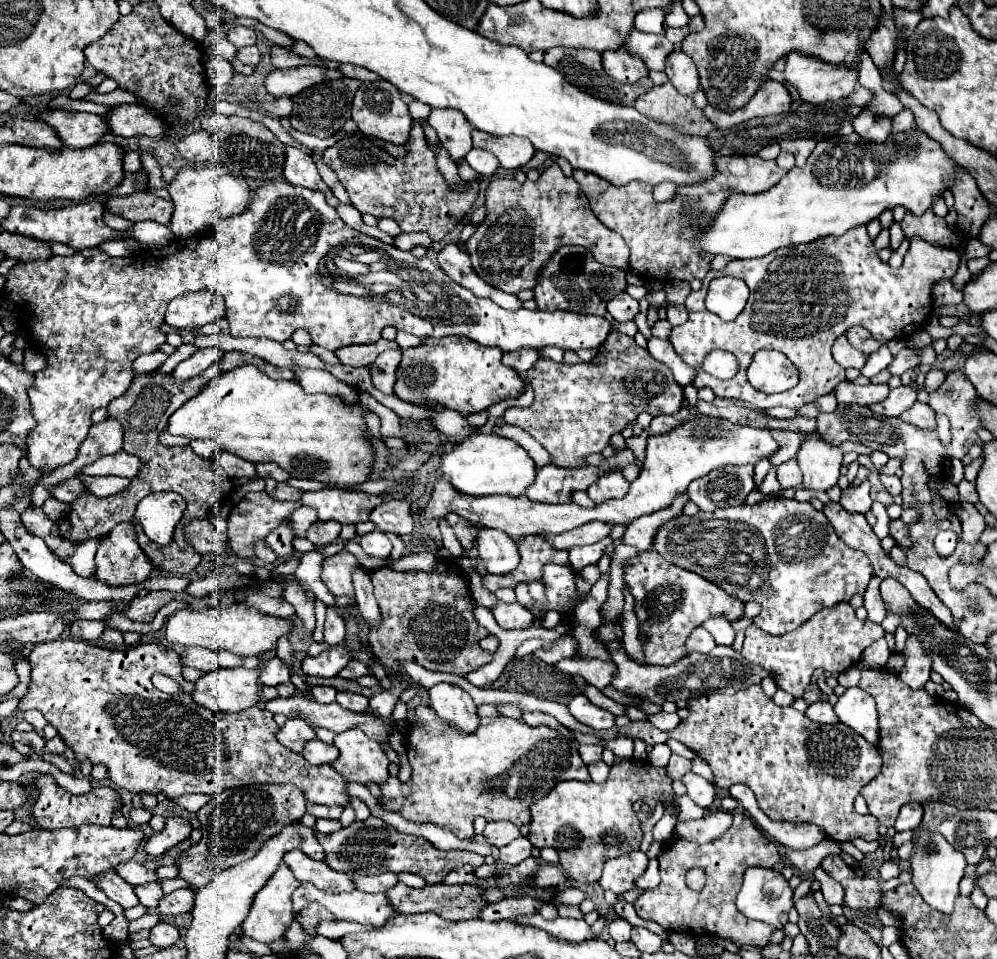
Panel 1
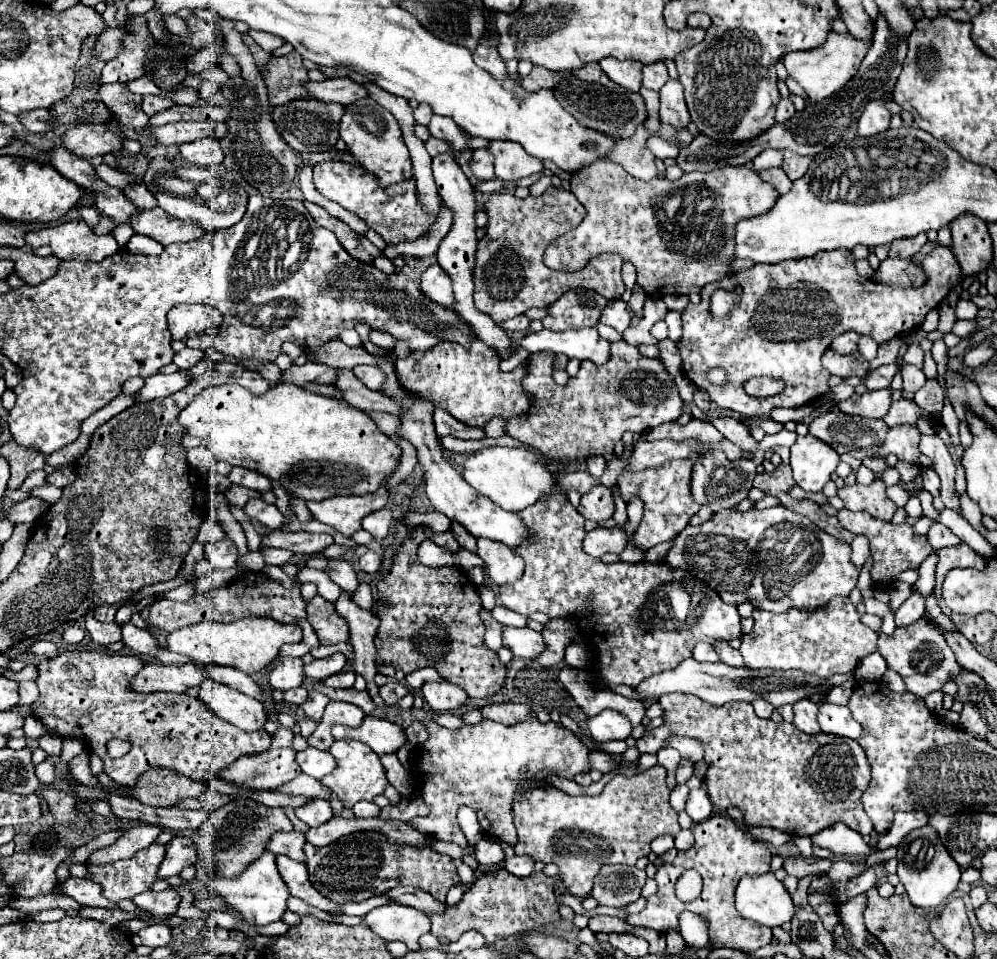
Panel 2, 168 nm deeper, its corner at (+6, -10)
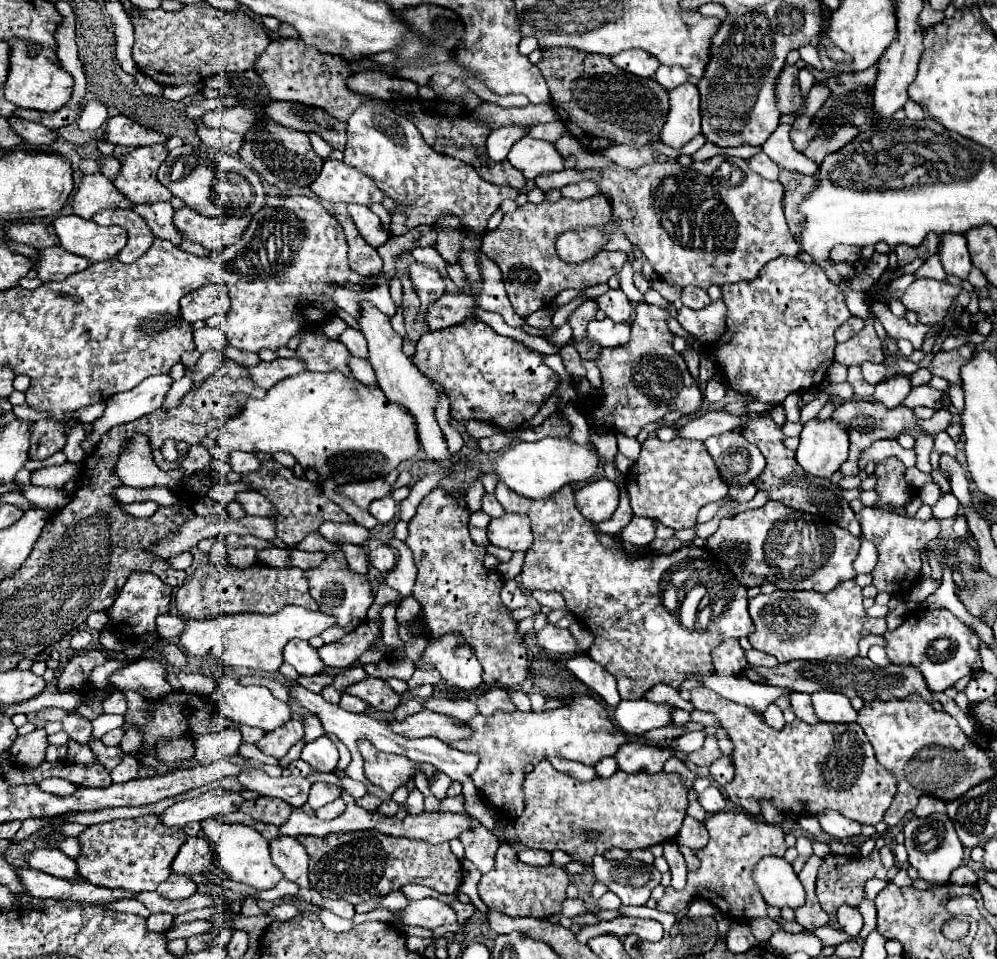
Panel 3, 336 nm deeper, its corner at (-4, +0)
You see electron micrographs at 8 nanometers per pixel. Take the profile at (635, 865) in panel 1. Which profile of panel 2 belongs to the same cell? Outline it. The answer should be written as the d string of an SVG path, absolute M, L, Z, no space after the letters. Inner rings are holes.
M605 865L597 873L591 897L595 897L599 905L625 907L639 899L645 879L645 871L635 865Z

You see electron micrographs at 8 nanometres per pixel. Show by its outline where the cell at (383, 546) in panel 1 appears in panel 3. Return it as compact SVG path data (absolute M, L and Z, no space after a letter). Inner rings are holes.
M381 545L375 551L369 551L369 563L377 571L387 573L387 571L391 571L395 567L397 559L395 559L395 553L393 553L393 549L389 545Z

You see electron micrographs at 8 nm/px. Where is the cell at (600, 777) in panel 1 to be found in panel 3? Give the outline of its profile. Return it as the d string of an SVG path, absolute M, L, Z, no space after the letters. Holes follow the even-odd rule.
M547 758L550 764L559 772L565 773L579 781L591 781L597 777L592 766L586 766L578 762L569 761L562 758Z

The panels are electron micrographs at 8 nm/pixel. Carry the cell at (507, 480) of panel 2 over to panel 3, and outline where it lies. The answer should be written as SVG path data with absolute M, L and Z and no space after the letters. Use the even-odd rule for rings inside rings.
M545 437L535 443L517 441L515 447L509 447L495 463L495 473L499 481L511 487L515 493L529 499L543 499L551 493L557 493L563 485L589 481L599 467L599 457L587 447L579 445L565 437Z

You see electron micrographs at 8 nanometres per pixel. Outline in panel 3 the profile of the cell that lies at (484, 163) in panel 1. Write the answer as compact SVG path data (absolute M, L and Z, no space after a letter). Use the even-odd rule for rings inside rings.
M507 125L495 129L489 139L487 139L487 155L493 161L503 161L507 159L509 149L523 137L527 135L527 129L523 125Z

